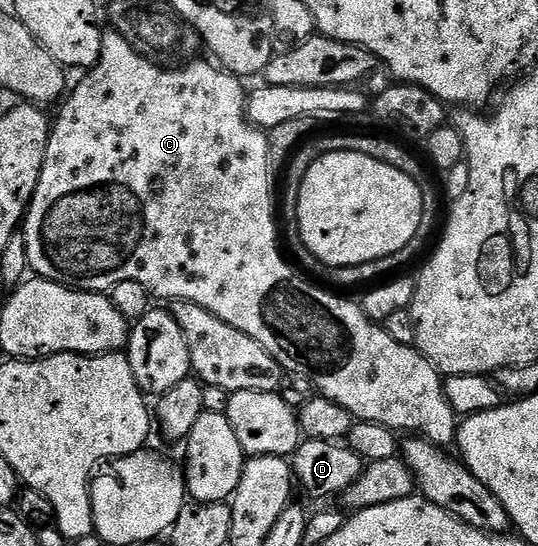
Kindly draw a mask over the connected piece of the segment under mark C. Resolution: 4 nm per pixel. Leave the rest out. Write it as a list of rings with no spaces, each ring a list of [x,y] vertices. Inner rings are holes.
[[[110,29],[103,34],[97,65],[89,68],[83,74],[86,76],[75,87],[73,84],[72,90],[61,104],[62,112],[59,113],[58,119],[56,115],[50,129],[48,149],[44,153],[44,165],[40,169],[40,181],[30,198],[30,206],[26,208],[24,220],[30,271],[35,276],[51,279],[53,283],[73,287],[75,291],[106,293],[110,288],[120,285],[120,281],[140,281],[140,285],[144,285],[144,289],[148,289],[151,296],[158,298],[159,295],[160,298],[166,299],[165,301],[192,301],[200,305],[200,309],[216,313],[220,321],[228,321],[232,329],[248,333],[252,341],[258,342],[282,366],[283,372],[290,374],[291,371],[292,374],[307,379],[318,390],[315,392],[321,398],[336,401],[336,405],[344,405],[344,409],[348,409],[348,413],[354,416],[355,420],[379,423],[390,427],[396,433],[410,431],[406,433],[427,439],[437,447],[449,448],[458,438],[460,419],[455,415],[452,405],[448,405],[443,376],[423,357],[417,346],[409,347],[400,345],[400,341],[392,341],[385,326],[368,318],[357,302],[349,303],[338,296],[341,294],[325,286],[317,287],[316,284],[309,283],[314,282],[309,278],[301,279],[297,275],[299,272],[286,264],[286,259],[278,248],[280,223],[276,218],[276,207],[274,211],[274,191],[270,188],[270,143],[266,140],[269,139],[267,132],[254,126],[246,118],[248,91],[247,88],[242,88],[243,80],[213,62],[198,62],[191,61],[181,67],[160,67],[156,63],[149,63],[143,55],[136,53],[136,49],[132,49],[132,45],[124,41],[119,31]]]

